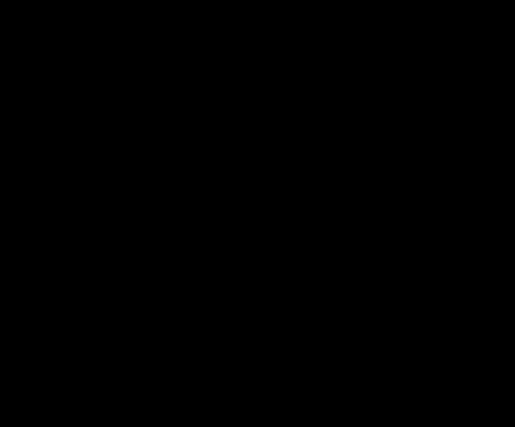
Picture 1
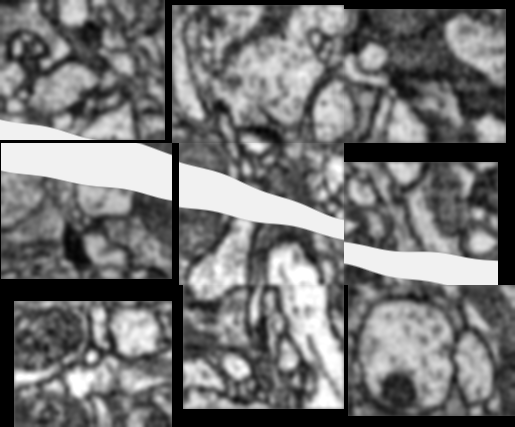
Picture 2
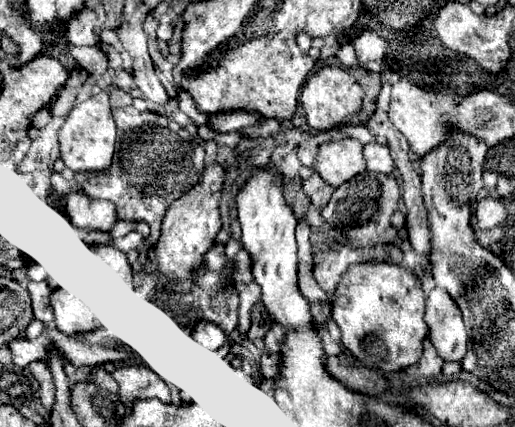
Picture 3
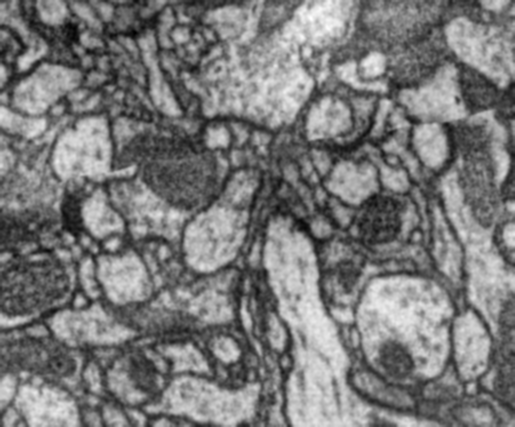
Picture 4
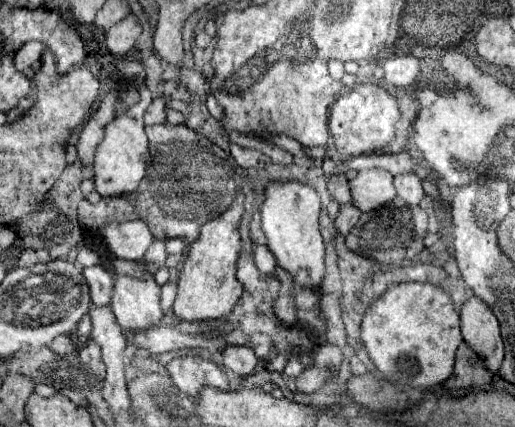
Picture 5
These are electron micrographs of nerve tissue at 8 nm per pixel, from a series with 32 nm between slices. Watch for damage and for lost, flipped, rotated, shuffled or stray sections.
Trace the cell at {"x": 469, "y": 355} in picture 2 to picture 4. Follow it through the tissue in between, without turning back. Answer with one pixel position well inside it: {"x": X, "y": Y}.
{"x": 471, "y": 344}

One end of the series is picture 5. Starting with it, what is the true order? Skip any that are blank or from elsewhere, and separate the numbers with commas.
5, 3, 2, 4

